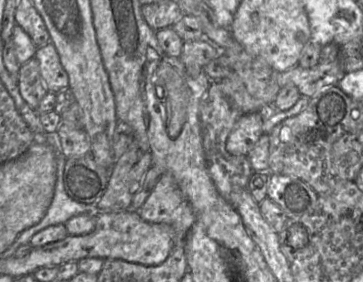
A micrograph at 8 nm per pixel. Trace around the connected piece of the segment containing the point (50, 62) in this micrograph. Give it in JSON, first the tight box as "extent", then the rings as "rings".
{"extent":[34,42,69,93],"rings":[[[49,42],[38,47],[34,57],[39,63],[40,75],[45,88],[52,93],[58,93],[68,88],[69,79],[64,70],[54,45]]]}

